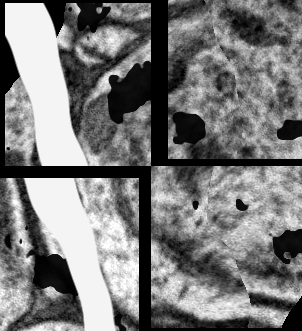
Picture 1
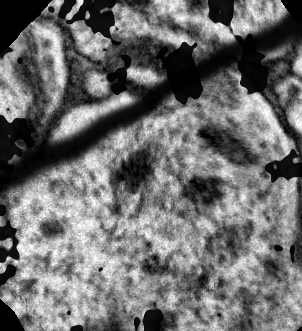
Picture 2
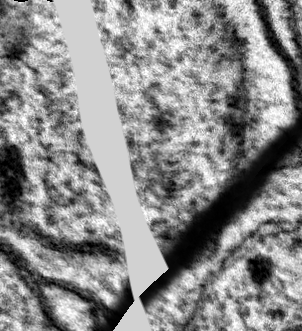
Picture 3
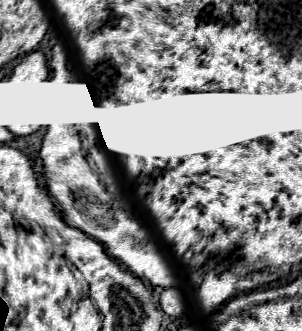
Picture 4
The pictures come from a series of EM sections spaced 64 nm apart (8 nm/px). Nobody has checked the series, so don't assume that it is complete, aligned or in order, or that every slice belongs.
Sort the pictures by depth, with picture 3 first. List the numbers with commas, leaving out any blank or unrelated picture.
3, 1, 2, 4

